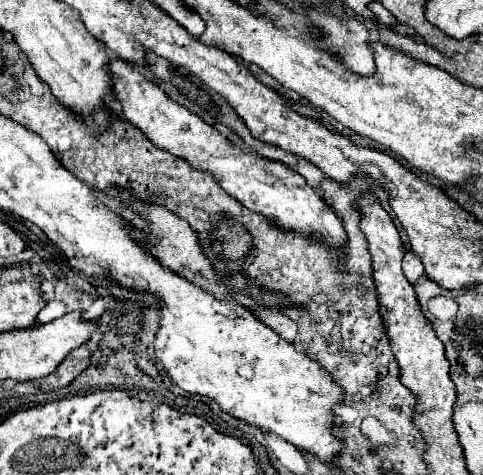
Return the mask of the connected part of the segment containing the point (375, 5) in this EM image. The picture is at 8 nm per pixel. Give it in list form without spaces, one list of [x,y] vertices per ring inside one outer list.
[[[372,1],[370,3],[370,11],[378,17],[378,21],[380,23],[384,23],[384,25],[388,25],[388,27],[394,27],[394,29],[398,29],[402,35],[406,35],[408,33],[408,27],[404,27],[404,25],[400,25],[400,23],[396,23],[396,19],[378,3],[378,1]]]

